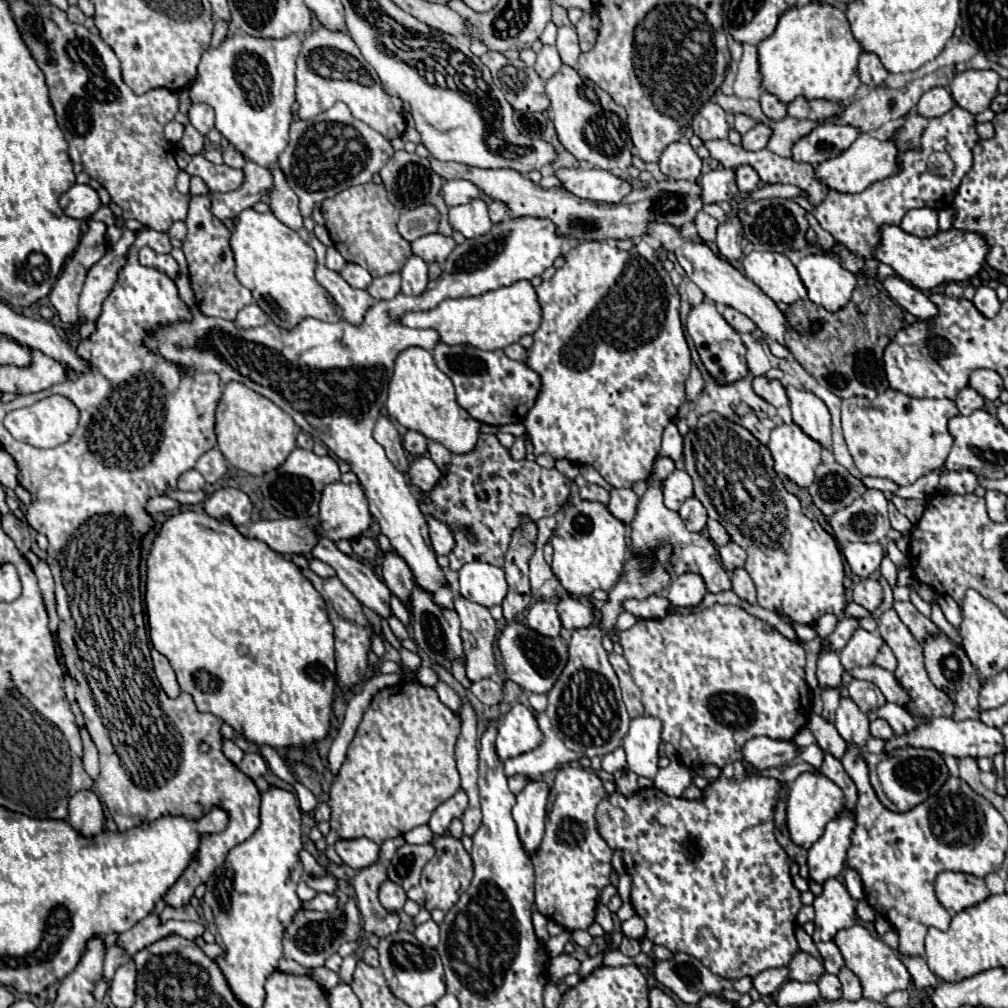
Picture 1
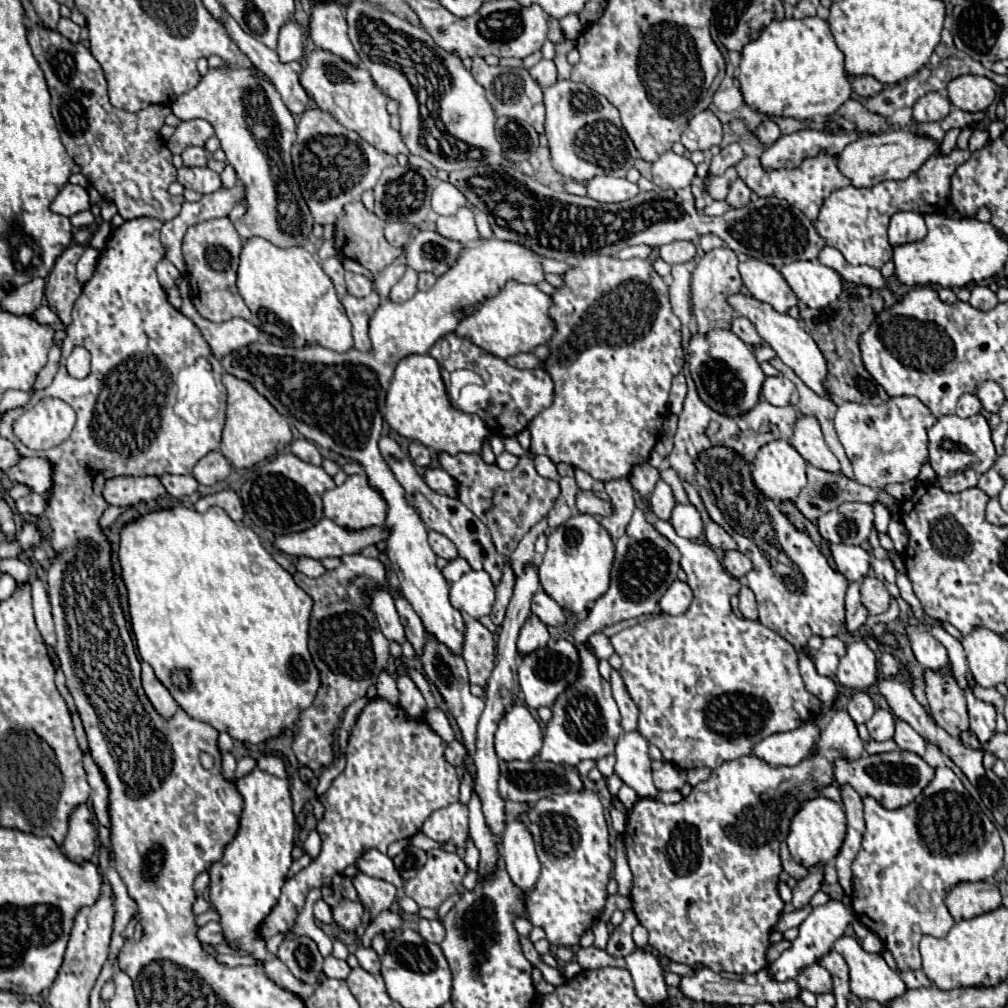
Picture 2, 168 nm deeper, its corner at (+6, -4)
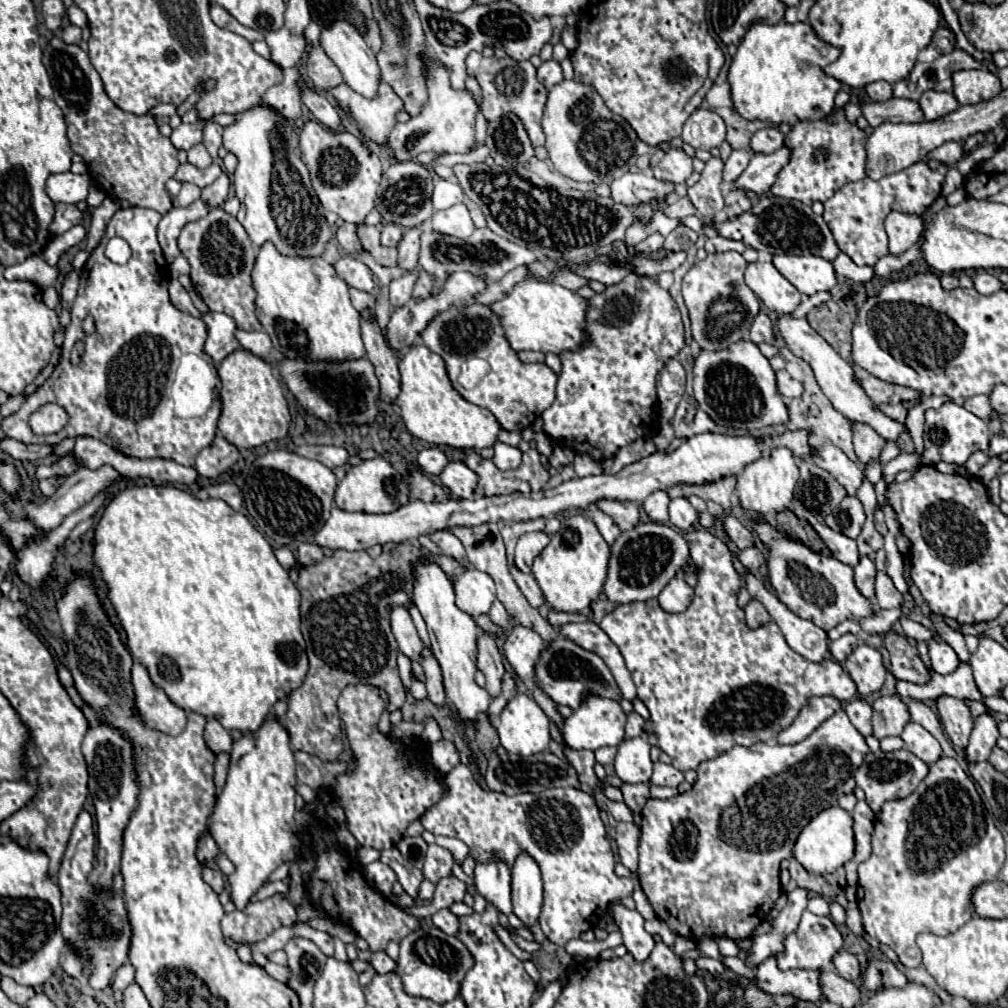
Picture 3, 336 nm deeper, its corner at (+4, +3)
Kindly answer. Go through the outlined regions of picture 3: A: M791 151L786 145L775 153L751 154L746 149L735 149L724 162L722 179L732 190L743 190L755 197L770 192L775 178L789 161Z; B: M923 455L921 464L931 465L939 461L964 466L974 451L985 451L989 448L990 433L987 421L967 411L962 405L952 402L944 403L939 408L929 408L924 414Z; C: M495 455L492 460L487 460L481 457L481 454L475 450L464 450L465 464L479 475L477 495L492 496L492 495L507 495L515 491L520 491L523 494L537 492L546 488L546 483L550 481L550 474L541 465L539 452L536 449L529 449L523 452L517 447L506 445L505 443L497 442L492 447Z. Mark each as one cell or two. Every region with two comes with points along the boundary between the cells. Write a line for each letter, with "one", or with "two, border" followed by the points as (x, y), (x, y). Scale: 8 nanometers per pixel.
A: two, border (752, 154), (746, 167), (728, 185)
B: one
C: two, border (522, 453), (520, 465), (514, 468), (501, 470), (492, 460)

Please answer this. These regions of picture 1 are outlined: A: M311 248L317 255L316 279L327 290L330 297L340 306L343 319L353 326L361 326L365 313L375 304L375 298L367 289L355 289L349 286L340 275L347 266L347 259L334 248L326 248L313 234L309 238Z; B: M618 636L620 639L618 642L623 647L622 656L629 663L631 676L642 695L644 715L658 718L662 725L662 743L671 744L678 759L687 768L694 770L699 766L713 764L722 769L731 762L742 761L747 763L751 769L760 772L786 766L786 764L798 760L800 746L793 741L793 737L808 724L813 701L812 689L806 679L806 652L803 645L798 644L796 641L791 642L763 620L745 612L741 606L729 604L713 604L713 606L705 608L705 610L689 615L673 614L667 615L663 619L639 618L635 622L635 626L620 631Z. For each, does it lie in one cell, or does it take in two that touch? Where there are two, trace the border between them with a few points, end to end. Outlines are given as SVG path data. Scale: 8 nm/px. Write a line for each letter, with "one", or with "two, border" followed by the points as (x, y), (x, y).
A: two, border (326, 248), (324, 265), (328, 269), (339, 273)
B: two, border (792, 740), (775, 739), (766, 735), (752, 737), (742, 746), (742, 760)

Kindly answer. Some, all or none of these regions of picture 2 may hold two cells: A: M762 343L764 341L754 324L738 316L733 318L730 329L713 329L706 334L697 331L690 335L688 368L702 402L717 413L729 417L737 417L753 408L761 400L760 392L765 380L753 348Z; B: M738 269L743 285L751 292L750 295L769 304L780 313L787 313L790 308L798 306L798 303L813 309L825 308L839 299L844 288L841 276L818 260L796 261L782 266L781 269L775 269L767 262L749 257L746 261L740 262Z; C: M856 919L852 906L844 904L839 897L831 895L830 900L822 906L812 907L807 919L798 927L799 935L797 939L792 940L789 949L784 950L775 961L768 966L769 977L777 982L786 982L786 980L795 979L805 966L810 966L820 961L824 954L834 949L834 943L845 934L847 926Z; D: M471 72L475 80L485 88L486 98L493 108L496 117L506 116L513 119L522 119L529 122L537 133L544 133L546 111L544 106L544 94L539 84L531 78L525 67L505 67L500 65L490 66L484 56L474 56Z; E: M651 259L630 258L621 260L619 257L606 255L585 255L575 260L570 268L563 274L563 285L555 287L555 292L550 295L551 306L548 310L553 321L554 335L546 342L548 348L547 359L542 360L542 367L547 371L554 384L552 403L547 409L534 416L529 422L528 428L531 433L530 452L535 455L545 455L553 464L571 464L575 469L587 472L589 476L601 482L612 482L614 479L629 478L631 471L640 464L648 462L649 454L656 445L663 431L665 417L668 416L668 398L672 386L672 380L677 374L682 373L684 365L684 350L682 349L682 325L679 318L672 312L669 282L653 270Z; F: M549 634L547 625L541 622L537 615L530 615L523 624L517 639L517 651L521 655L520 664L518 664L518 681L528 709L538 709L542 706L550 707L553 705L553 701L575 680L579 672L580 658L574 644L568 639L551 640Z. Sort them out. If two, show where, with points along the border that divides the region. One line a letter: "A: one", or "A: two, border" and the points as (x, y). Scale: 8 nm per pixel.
A: two, border (729, 329), (741, 338), (752, 348)
B: two, border (780, 269), (782, 277), (800, 302)
C: one
D: one
E: one
F: two, border (551, 642), (536, 649), (521, 656)

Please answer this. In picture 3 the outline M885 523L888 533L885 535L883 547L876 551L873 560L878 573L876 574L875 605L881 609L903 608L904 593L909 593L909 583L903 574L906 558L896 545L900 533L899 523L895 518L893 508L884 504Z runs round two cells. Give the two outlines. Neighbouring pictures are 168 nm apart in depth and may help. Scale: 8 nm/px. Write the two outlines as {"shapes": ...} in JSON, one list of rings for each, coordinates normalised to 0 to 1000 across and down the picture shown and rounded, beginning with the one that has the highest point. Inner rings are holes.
{"shapes":[[[[877,500],[876,507],[881,529],[878,531],[876,543],[869,547],[869,550],[866,551],[866,556],[870,566],[877,566],[880,568],[888,579],[888,583],[890,583],[894,589],[902,588],[903,580],[896,569],[900,555],[893,549],[892,544],[889,541],[890,531],[893,529],[892,519],[889,517],[886,504],[881,500]]],[[[877,566],[869,569],[869,595],[868,600],[874,604],[896,603],[897,590],[888,583],[884,572]]]]}

